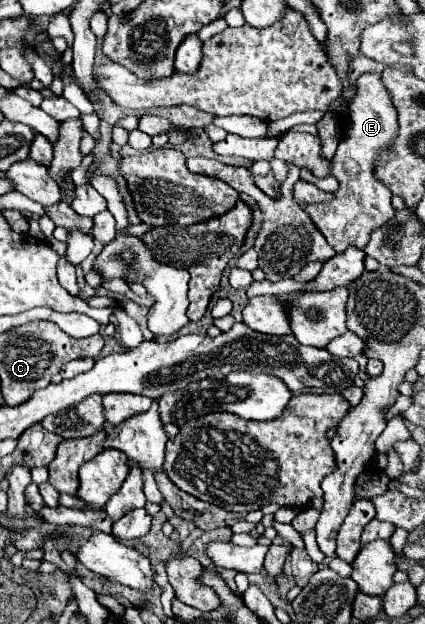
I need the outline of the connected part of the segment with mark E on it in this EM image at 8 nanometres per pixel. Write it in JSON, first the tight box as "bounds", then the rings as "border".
{"bounds":[301,74,399,252],"border":[[[361,74],[357,84],[359,96],[349,104],[351,122],[331,160],[331,176],[339,180],[339,190],[333,192],[333,200],[329,202],[301,204],[335,252],[343,252],[351,244],[363,248],[369,242],[371,230],[385,224],[395,214],[395,208],[391,206],[391,190],[375,176],[375,158],[381,150],[391,148],[399,134],[397,110],[391,104],[391,94],[383,86],[379,74]]]}

